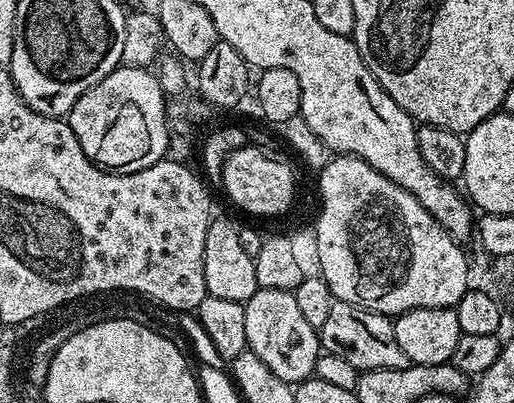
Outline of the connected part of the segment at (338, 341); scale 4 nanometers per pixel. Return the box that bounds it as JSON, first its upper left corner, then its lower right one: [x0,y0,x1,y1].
[320,300,411,372]

